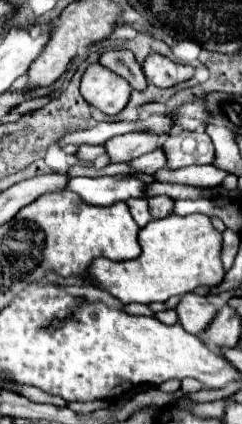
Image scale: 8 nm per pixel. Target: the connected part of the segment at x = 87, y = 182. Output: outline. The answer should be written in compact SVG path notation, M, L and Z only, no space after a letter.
M74 177L66 183L66 191L76 193L88 205L112 205L128 197L144 197L144 183L128 177Z

